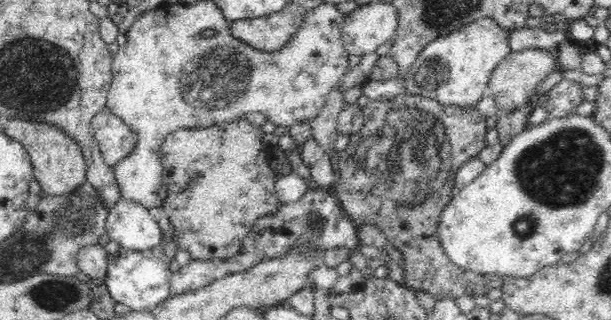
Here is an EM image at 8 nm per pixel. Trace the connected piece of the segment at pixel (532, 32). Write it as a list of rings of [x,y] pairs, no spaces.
[[[529,26],[521,29],[510,30],[509,46],[512,52],[523,51],[525,49],[537,49],[545,51],[555,51],[563,43],[570,40],[567,31],[557,30],[553,33],[546,32],[544,26],[531,28]]]

